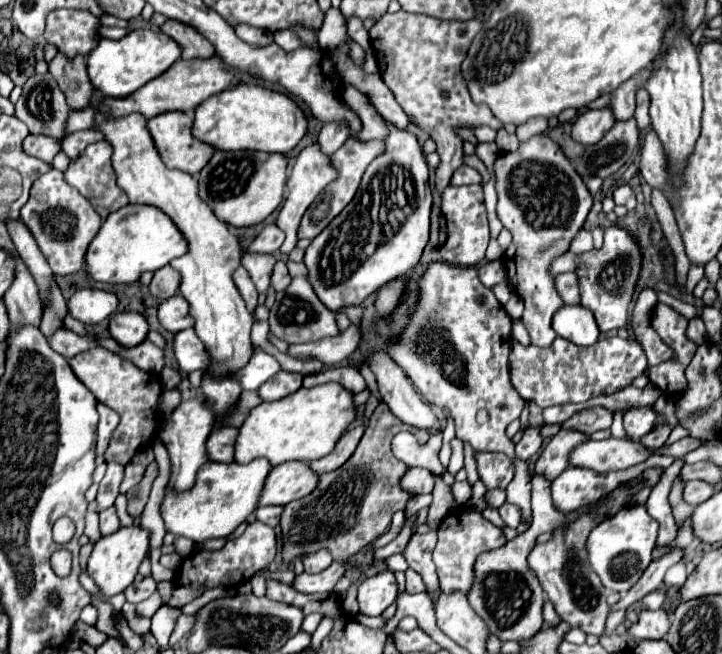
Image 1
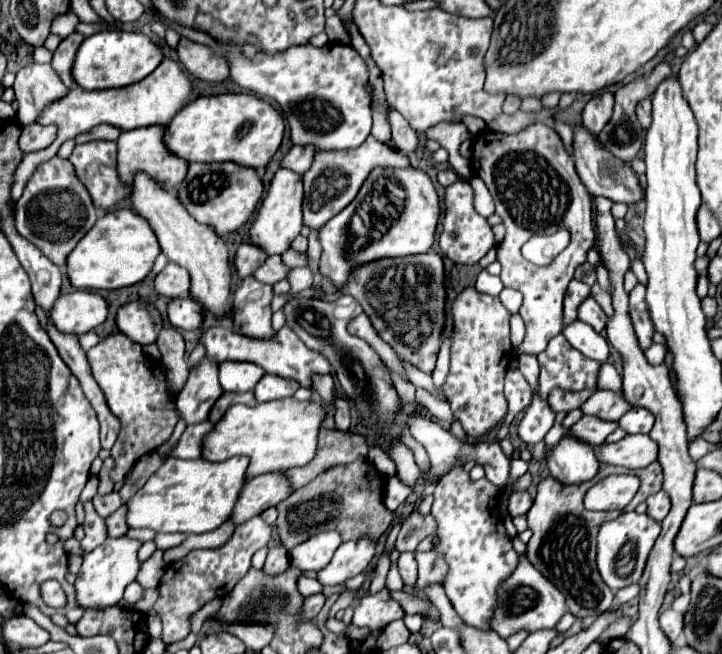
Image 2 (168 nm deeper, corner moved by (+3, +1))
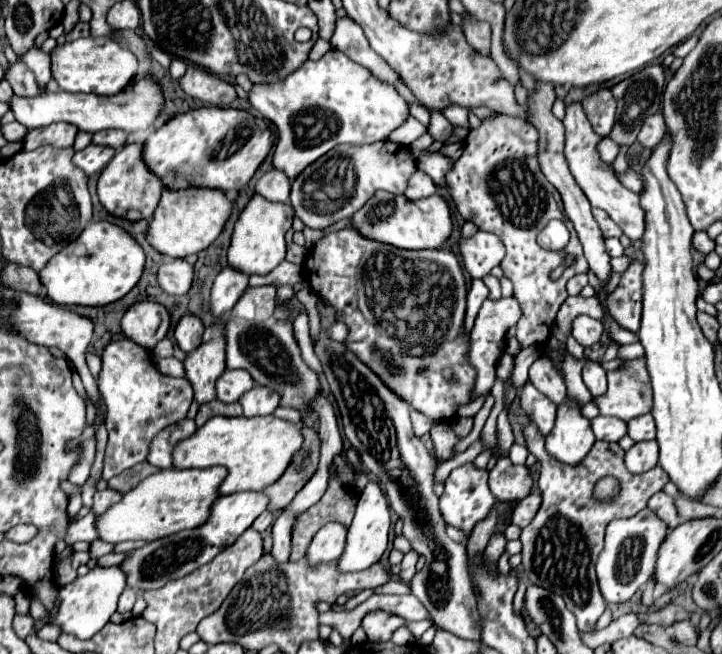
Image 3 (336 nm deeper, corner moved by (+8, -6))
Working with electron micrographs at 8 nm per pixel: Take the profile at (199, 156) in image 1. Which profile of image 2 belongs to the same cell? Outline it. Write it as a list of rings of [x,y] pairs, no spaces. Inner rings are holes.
[[[147,126],[147,128],[135,128],[129,132],[121,132],[117,146],[117,174],[125,180],[125,184],[129,184],[129,188],[133,188],[133,176],[137,172],[145,172],[149,174],[153,180],[159,180],[159,184],[165,190],[177,190],[181,180],[187,174],[187,162],[175,154],[171,154],[169,150],[165,150],[165,144],[161,140],[161,136],[165,134],[163,126]]]

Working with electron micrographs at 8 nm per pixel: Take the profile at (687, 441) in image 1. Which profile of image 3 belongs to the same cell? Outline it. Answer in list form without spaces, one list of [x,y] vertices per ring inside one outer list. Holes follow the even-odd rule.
[[[656,441],[634,443],[634,447],[630,447],[624,455],[624,463],[630,473],[638,473],[638,475],[646,473],[658,463],[658,443]]]

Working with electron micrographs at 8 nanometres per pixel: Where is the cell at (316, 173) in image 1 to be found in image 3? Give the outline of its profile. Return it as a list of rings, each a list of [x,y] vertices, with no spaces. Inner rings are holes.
[[[254,195],[234,225],[228,249],[228,265],[248,275],[270,273],[286,255],[284,235],[292,227],[292,219],[294,219],[294,209],[290,203],[272,203],[262,195]]]

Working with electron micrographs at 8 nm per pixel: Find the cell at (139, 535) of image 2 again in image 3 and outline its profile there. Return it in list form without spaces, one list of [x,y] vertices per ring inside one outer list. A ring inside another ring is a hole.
[[[96,540],[92,543],[92,547],[89,550],[91,559],[96,558],[99,559],[100,557],[111,553],[114,549],[114,545],[104,542],[102,540]]]

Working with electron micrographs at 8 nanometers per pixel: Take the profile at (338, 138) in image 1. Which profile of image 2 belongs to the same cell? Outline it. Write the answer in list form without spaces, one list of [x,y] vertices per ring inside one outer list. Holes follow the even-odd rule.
[[[293,146],[287,156],[281,160],[281,168],[289,168],[297,174],[303,174],[309,170],[311,162],[313,162],[313,156],[315,156],[315,150],[313,148],[307,148],[307,146]]]

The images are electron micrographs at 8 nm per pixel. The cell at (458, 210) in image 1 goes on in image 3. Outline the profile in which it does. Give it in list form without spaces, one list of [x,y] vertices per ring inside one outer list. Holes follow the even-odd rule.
[[[478,231],[472,237],[460,237],[458,249],[466,271],[474,279],[482,279],[504,257],[504,245],[500,243],[500,239],[484,231]]]

